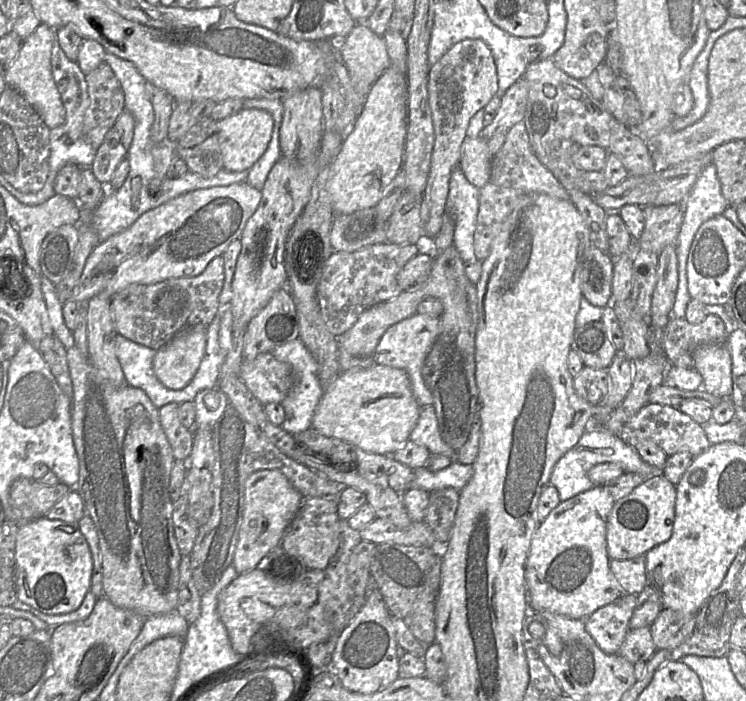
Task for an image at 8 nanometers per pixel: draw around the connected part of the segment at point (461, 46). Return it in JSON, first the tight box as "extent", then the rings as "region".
{"extent":[420,39,498,238],"region":[[[465,39],[453,45],[430,67],[427,88],[435,139],[420,214],[423,236],[436,238],[446,210],[451,173],[459,166],[469,122],[477,111],[484,109],[498,95],[496,65],[489,46],[481,39]]]}

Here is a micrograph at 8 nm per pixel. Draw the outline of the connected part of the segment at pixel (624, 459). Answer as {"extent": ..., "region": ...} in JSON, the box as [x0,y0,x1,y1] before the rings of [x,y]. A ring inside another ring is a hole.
{"extent":[549,429,658,502],"region":[[[595,429],[585,432],[577,444],[558,460],[552,470],[549,484],[558,490],[561,502],[566,501],[594,487],[588,472],[593,466],[603,463],[619,464],[625,473],[637,473],[645,479],[658,472],[642,460],[634,447],[623,442],[617,435],[606,429]]]}

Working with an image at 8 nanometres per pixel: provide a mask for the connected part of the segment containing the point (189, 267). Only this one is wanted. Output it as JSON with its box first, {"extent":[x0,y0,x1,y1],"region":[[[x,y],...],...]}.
{"extent":[70,182,260,304],"region":[[[241,182],[189,191],[145,212],[130,227],[94,247],[72,290],[70,300],[82,304],[100,293],[113,296],[132,284],[154,284],[169,278],[201,274],[213,258],[222,255],[233,240],[240,238],[247,220],[257,209],[260,200],[260,190]]]}

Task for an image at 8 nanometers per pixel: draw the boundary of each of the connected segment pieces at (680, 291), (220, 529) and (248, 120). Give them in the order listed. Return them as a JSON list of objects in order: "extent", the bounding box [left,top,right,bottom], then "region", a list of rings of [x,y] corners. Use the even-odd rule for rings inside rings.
[{"extent":[672,164,728,318],"region":[[[710,164],[700,173],[683,203],[683,218],[677,242],[678,285],[672,307],[672,316],[674,317],[685,318],[687,305],[691,299],[687,287],[687,258],[695,233],[705,221],[716,215],[721,215],[727,206],[728,202],[721,192],[721,185],[717,177],[716,168],[713,164]]]},{"extent":[190,404,346,595],"region":[[[230,404],[213,427],[215,462],[212,489],[214,506],[206,524],[199,528],[190,567],[196,589],[202,595],[209,591],[233,563],[243,520],[245,482],[255,471],[275,469],[283,473],[291,485],[305,497],[339,496],[346,485],[330,480],[324,473],[289,458],[264,438]]]},{"extent":[217,109,273,172],"region":[[[241,109],[217,122],[223,169],[230,172],[249,171],[266,151],[273,132],[272,116],[260,109]]]}]

